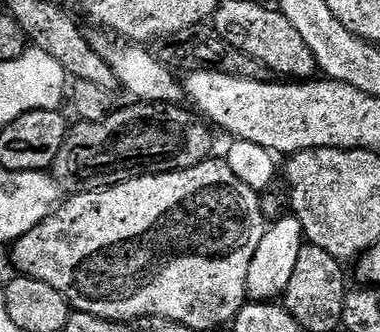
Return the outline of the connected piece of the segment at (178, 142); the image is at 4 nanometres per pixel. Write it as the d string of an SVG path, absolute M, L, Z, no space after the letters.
M141 102L133 105L137 106L114 109L113 115L105 122L78 121L70 129L51 168L53 178L61 185L66 195L85 194L88 190L104 190L107 186L118 186L120 182L139 178L143 174L170 174L210 161L212 154L209 153L213 150L214 131L201 114L192 109L184 110L184 105L181 104Z

